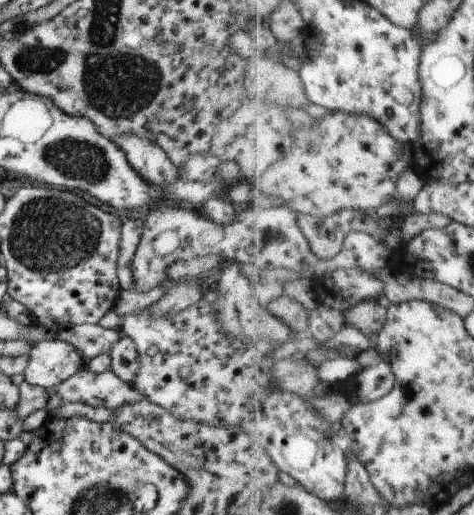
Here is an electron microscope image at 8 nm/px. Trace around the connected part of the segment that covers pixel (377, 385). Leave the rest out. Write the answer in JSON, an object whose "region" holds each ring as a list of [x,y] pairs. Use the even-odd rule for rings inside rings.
{"region":[[[380,362],[375,367],[364,368],[355,383],[358,399],[361,402],[372,402],[391,393],[396,386],[396,379],[391,366]]]}

